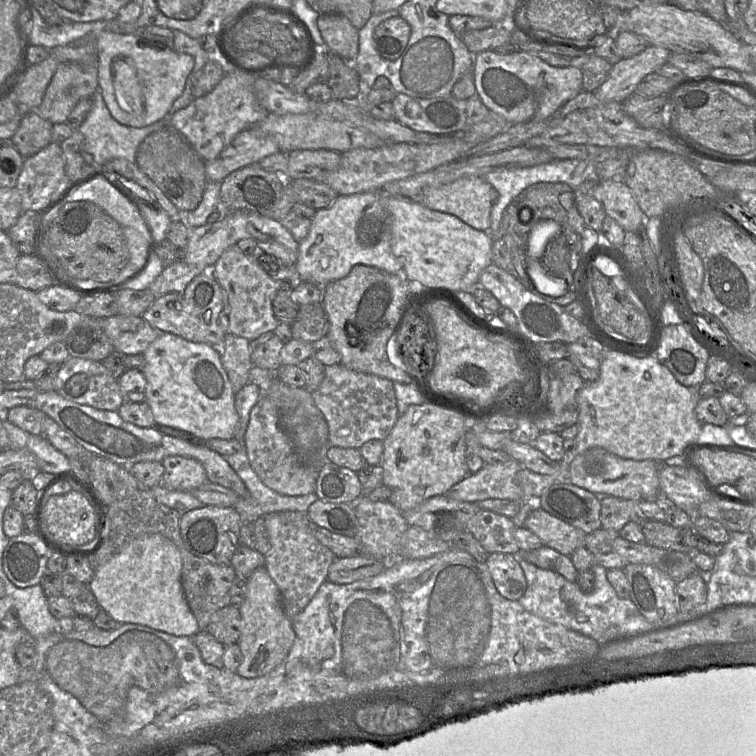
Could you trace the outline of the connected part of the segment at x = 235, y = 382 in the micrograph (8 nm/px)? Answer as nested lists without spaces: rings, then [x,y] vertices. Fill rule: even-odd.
[[[231,333],[223,339],[220,356],[234,395],[249,382],[249,371],[253,366],[249,344],[249,340]]]

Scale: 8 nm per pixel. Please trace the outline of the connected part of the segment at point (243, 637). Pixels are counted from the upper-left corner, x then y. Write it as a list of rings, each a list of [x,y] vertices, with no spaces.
[[[259,567],[246,580],[246,597],[238,608],[241,615],[241,634],[237,645],[242,660],[236,674],[255,678],[268,674],[287,657],[295,640],[291,621],[284,613],[281,595],[265,567]]]

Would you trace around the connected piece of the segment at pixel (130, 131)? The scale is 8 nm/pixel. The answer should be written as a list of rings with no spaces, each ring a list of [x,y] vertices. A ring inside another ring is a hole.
[[[100,89],[91,97],[93,100],[92,109],[78,130],[84,136],[86,152],[92,155],[98,168],[115,158],[124,158],[131,162],[136,162],[137,150],[142,141],[154,131],[170,124],[172,115],[166,116],[164,119],[145,127],[137,128],[123,125],[116,121],[111,115]]]

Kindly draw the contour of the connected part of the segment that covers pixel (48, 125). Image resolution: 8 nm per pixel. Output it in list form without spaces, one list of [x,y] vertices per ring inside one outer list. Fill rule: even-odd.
[[[25,111],[20,126],[11,138],[11,144],[28,158],[52,142],[53,124],[37,111]]]

